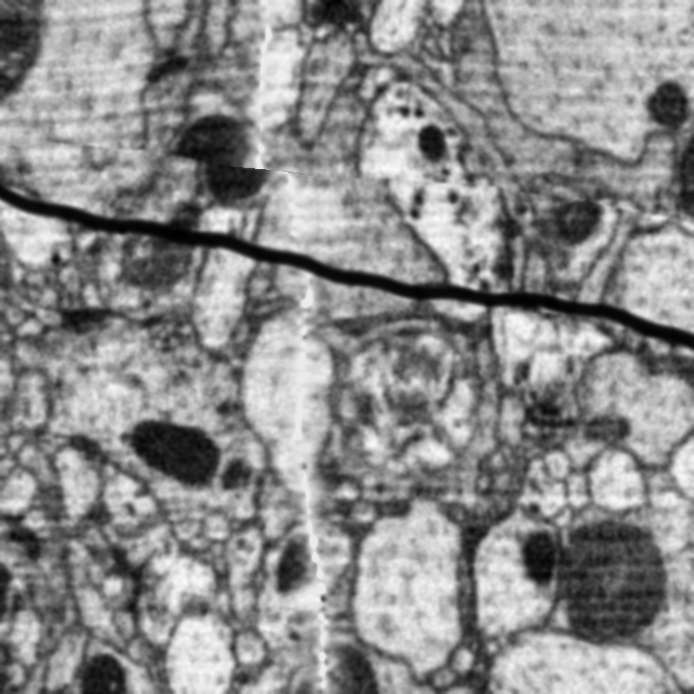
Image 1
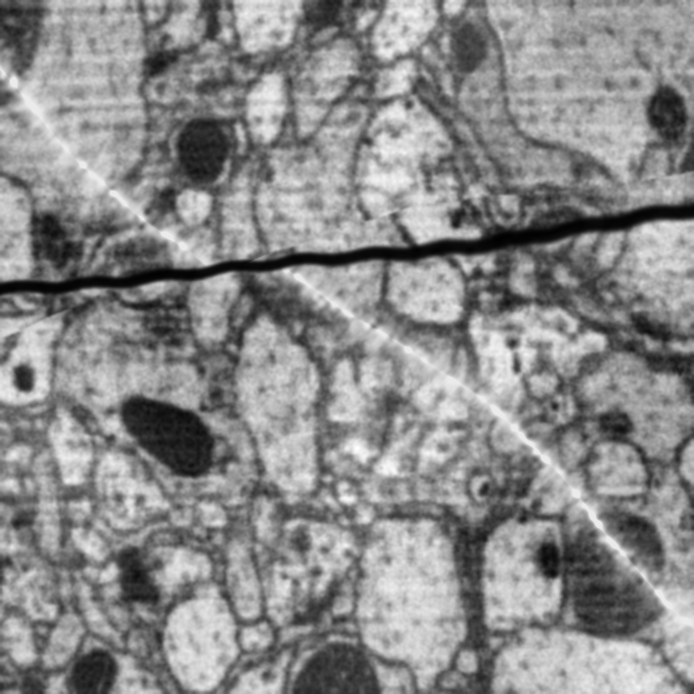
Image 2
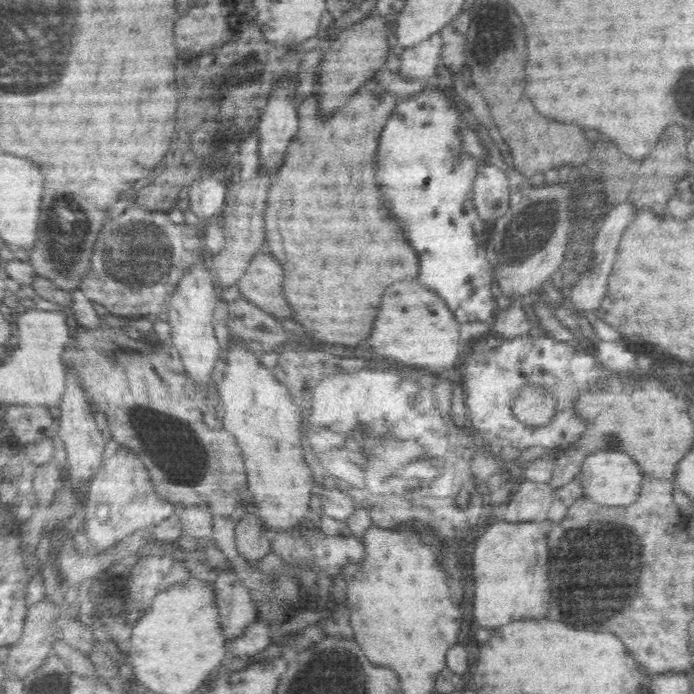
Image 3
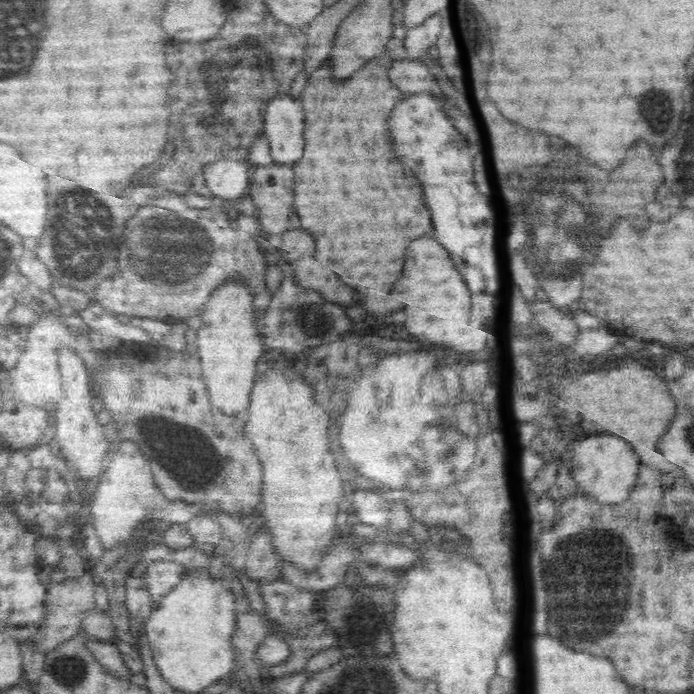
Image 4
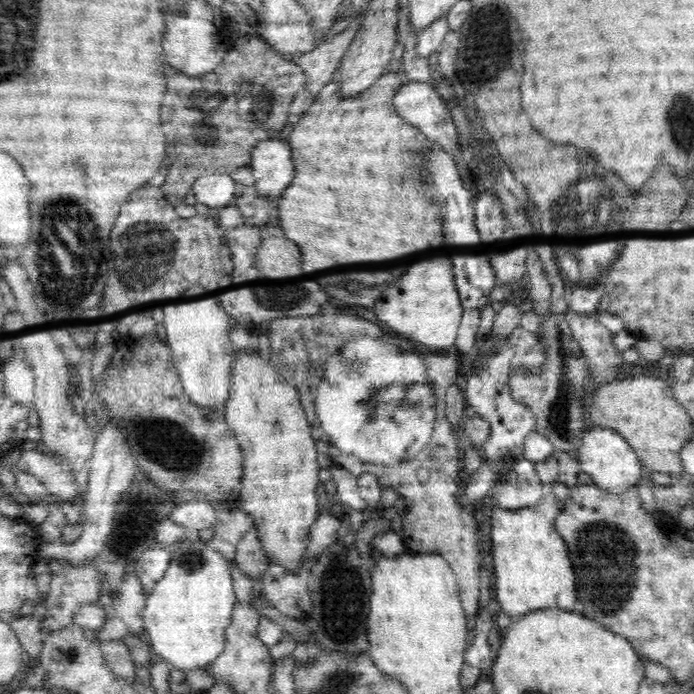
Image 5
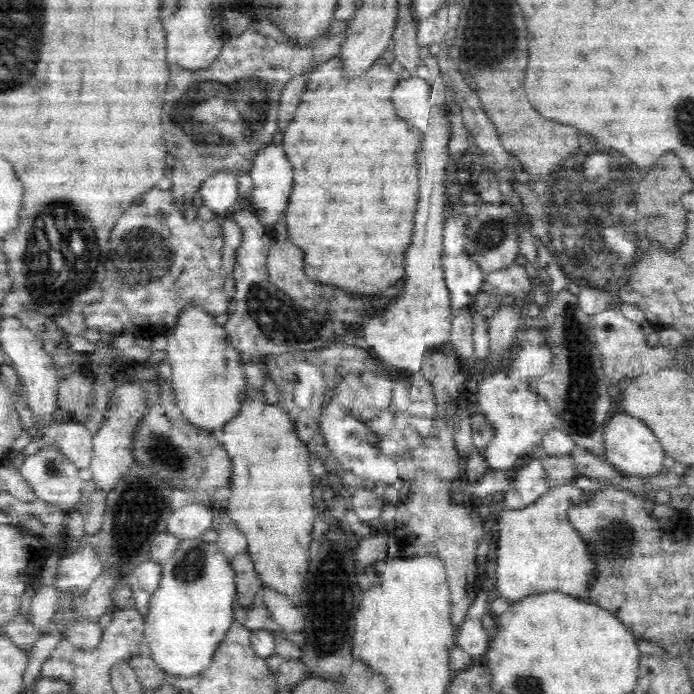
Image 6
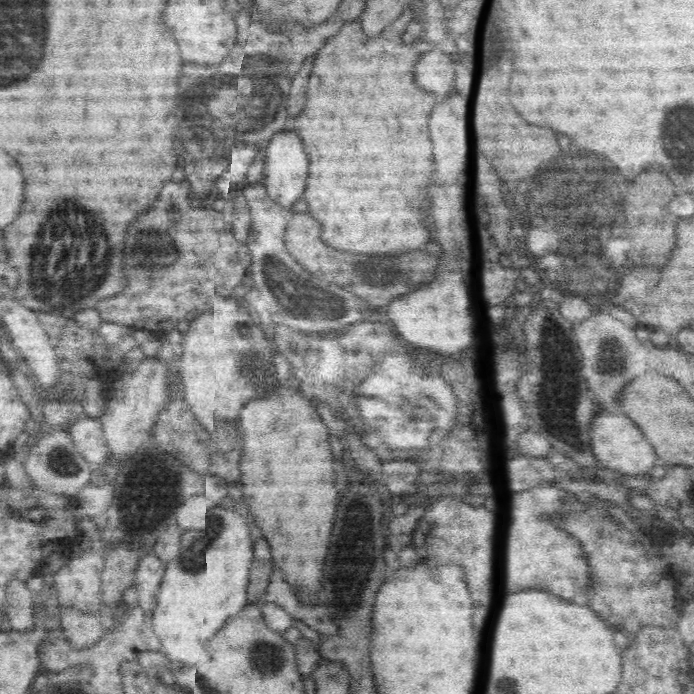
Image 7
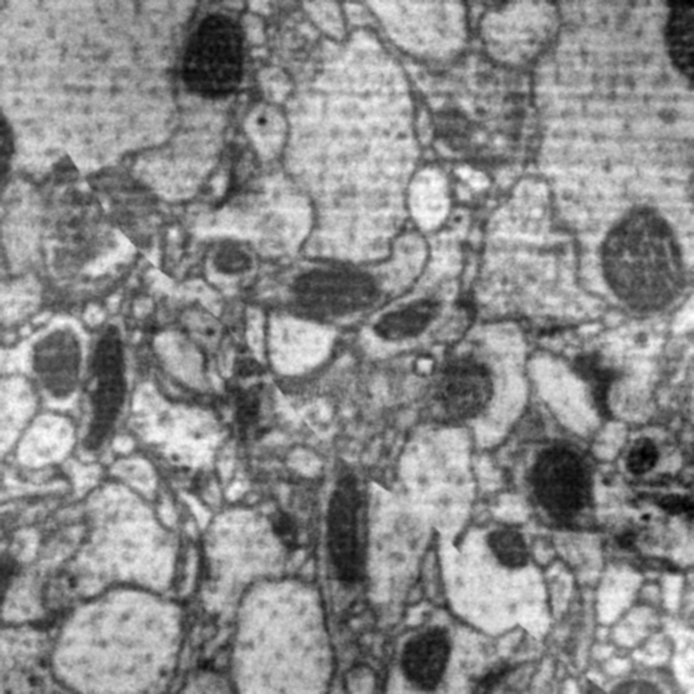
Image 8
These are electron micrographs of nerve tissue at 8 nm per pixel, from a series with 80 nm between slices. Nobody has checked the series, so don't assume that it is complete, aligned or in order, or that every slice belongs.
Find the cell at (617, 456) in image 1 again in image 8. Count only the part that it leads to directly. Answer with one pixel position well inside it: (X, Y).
(48, 438)

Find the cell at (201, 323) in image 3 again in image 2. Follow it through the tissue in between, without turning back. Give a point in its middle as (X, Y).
(218, 282)

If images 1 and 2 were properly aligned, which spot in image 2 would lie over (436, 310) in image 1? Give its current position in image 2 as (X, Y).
(408, 312)

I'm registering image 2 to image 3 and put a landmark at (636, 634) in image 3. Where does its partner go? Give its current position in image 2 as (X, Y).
(669, 640)

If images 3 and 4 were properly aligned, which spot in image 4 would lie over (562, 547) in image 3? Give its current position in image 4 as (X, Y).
(551, 560)

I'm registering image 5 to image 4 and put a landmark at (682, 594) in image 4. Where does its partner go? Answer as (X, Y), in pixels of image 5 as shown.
(693, 578)

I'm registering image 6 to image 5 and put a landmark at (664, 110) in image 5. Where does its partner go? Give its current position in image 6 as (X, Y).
(670, 102)

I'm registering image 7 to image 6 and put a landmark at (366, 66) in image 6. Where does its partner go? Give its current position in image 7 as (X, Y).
(380, 42)

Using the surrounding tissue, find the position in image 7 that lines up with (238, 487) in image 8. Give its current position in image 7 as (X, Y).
(476, 487)

